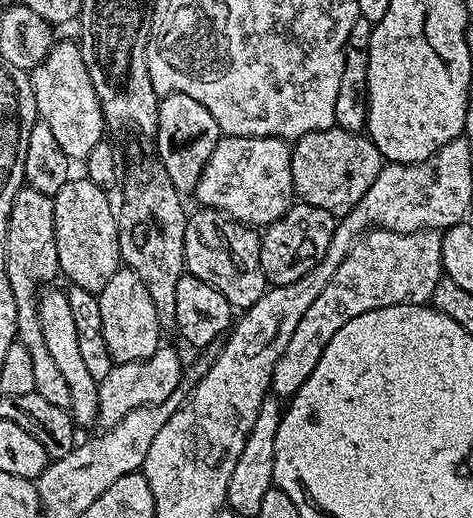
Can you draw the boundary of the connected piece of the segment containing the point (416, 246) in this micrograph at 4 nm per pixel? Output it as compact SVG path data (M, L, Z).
M371 228L363 233L350 246L340 267L336 267L336 275L332 275L328 287L316 295L316 303L304 311L304 319L300 319L296 331L292 331L292 339L288 339L288 347L284 347L284 355L280 355L270 380L273 396L289 399L304 387L304 379L308 379L316 363L320 363L324 347L328 347L332 335L336 335L344 323L380 307L407 303L426 305L433 298L436 283L442 276L441 232L425 229L415 233L397 233Z

